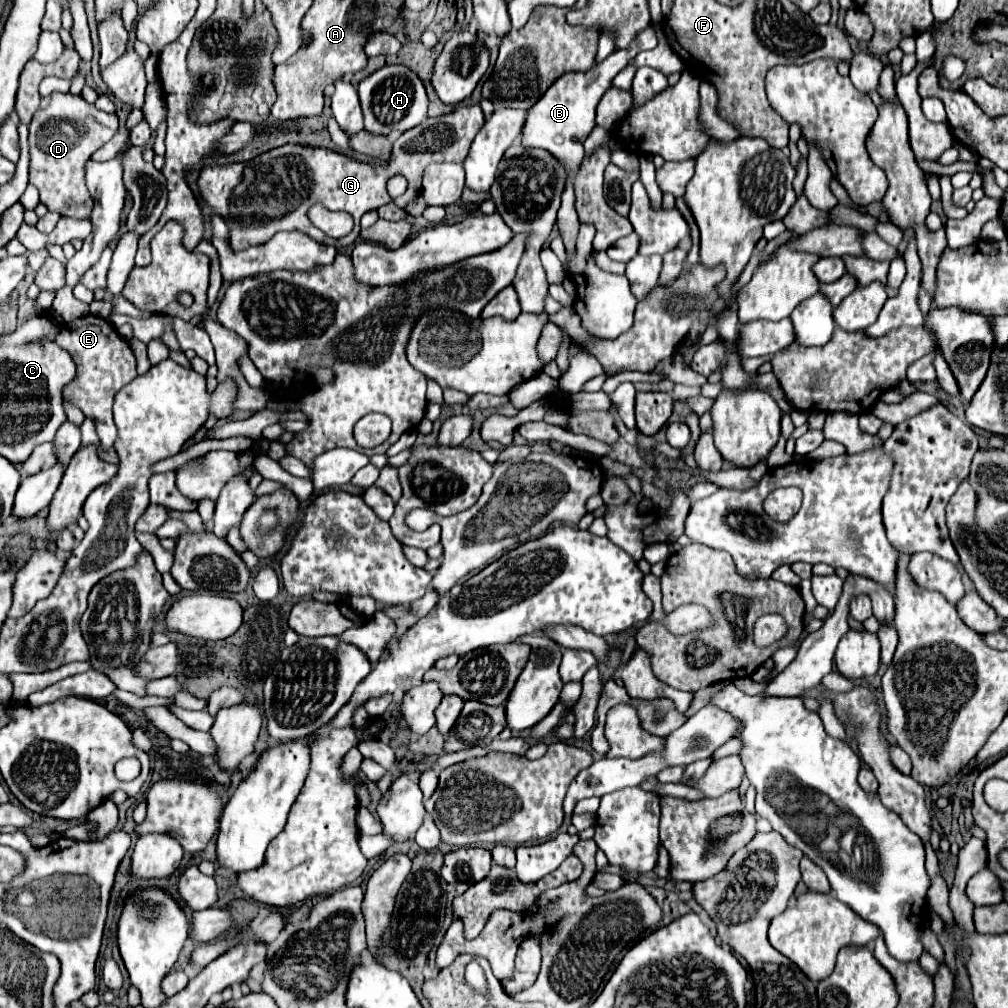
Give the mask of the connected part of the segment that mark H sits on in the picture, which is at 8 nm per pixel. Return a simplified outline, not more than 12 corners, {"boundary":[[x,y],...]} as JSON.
{"boundary":[[404,65],[360,81],[364,131],[404,133],[426,119],[426,89]]}

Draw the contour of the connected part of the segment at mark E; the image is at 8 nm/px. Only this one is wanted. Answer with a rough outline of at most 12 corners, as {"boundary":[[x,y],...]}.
{"boundary":[[86,315],[54,343],[72,355],[76,377],[62,397],[112,447],[114,395],[136,359],[114,325]]}

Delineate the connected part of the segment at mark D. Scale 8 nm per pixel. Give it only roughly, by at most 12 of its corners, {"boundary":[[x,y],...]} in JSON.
{"boundary":[[50,95],[30,123],[30,183],[48,211],[88,219],[84,167],[118,117]]}

